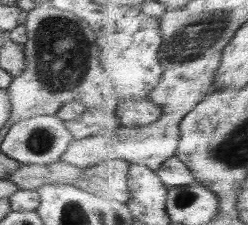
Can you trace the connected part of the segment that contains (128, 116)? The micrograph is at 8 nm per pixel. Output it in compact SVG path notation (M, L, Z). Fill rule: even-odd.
M126 100L117 112L122 125L135 128L156 123L165 115L165 109L152 100Z

